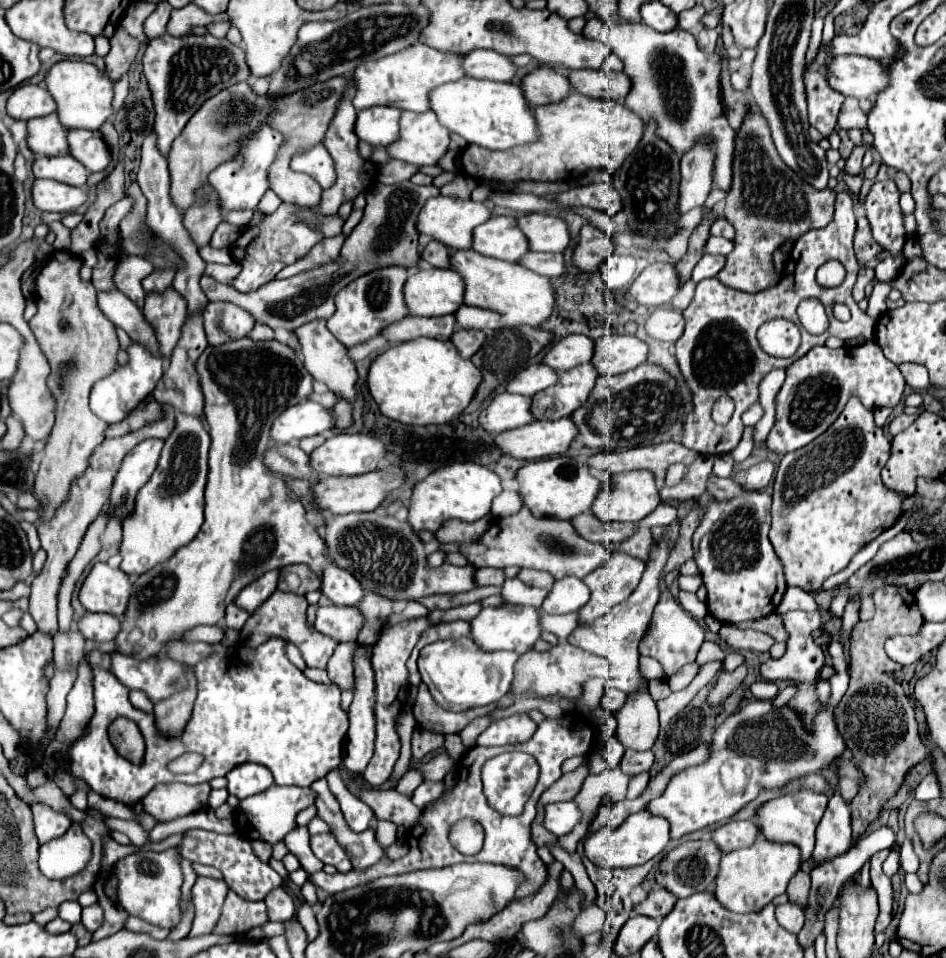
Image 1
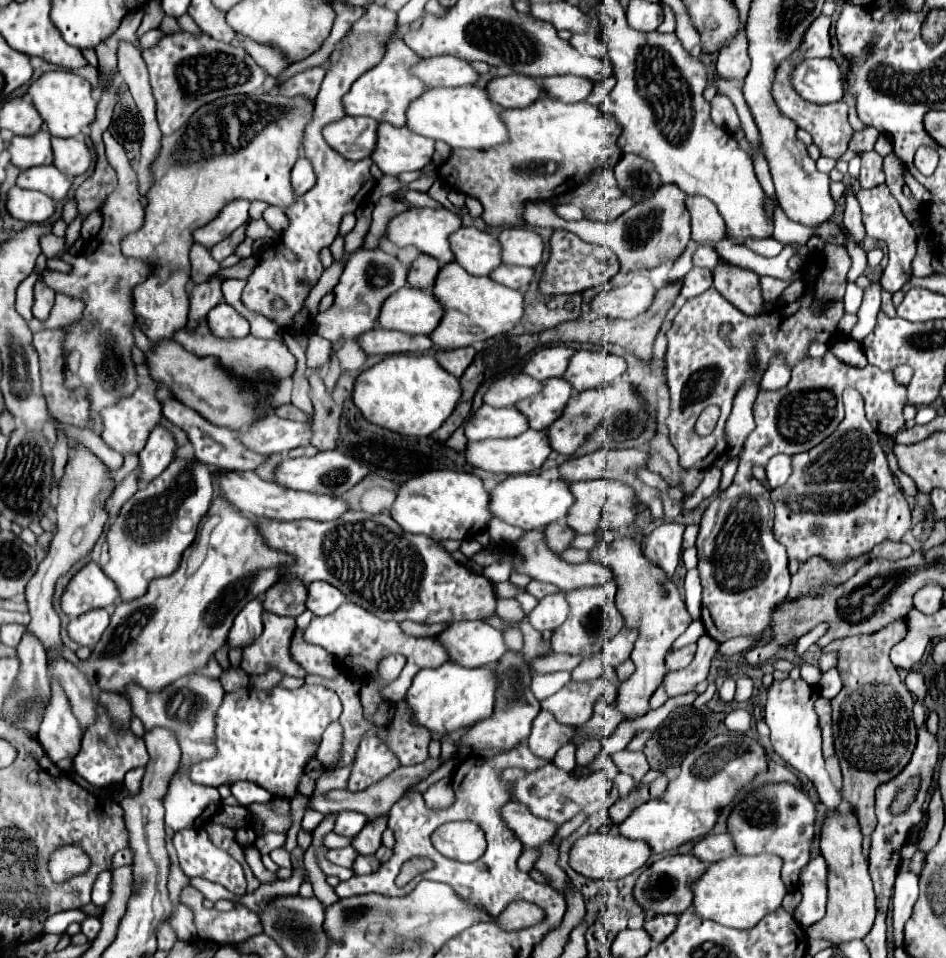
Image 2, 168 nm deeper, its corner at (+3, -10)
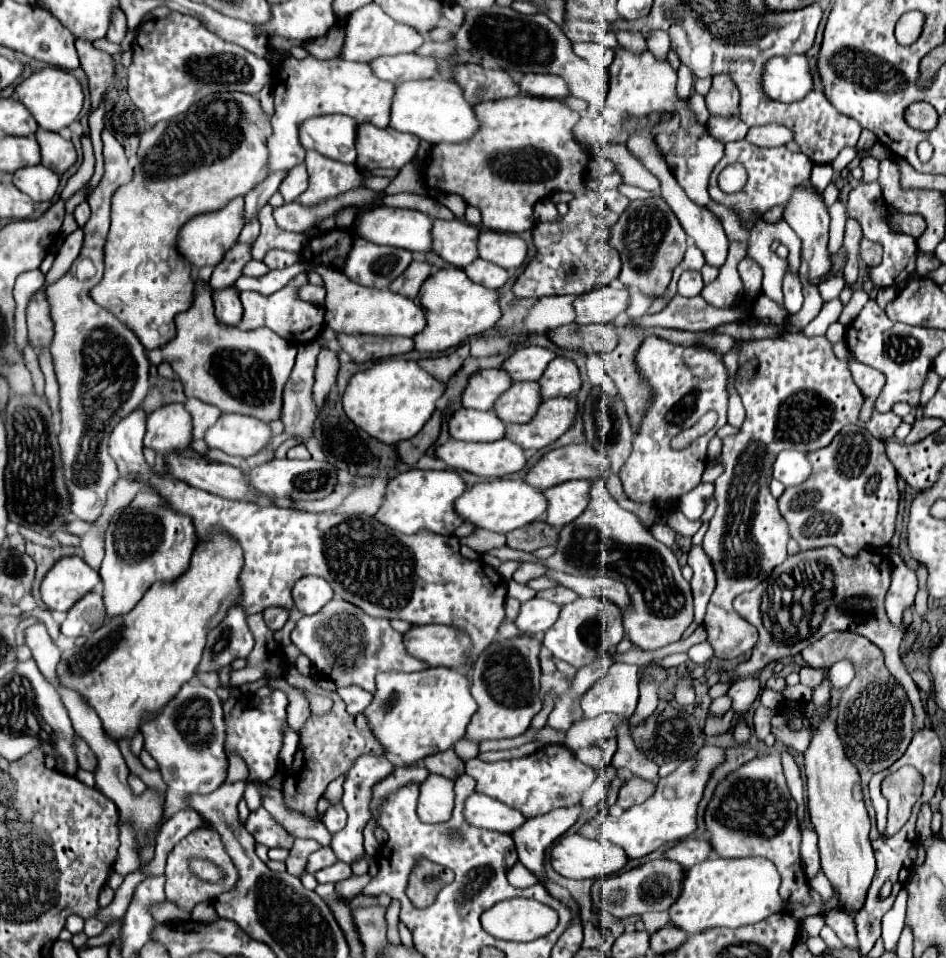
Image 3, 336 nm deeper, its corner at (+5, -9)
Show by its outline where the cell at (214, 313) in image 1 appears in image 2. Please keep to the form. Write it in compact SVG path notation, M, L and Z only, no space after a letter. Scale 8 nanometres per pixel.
M225 302L215 306L211 314L207 314L207 324L217 338L243 338L249 334L247 320L241 314L235 314L235 310L231 310L231 306L227 306Z

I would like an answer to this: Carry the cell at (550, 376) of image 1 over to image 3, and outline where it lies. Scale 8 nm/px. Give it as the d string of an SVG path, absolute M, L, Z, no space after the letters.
M481 369L469 377L467 387L461 393L461 403L467 409L489 411L495 399L509 389L511 377L503 369Z

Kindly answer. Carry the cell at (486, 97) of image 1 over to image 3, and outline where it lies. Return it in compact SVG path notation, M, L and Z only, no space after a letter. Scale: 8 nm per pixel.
M419 79L419 81L405 81L395 85L389 125L397 131L413 133L419 139L429 141L431 145L441 141L461 143L473 137L473 131L477 131L477 117L473 113L473 105L465 101L461 87L455 85L453 81Z

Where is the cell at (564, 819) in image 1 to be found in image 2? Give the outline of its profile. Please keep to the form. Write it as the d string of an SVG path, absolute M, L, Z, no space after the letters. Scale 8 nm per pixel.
M509 802L503 808L503 818L507 818L507 826L515 830L525 848L539 848L551 842L559 830L559 824L535 816L527 806L521 806L519 802Z

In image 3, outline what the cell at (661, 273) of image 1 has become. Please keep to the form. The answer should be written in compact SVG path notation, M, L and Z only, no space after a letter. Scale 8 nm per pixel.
M601 287L591 293L573 299L575 323L591 325L591 323L613 323L623 311L627 301L627 289L611 289Z

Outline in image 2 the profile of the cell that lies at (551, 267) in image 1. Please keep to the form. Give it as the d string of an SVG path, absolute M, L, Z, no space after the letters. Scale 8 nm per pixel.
M503 264L499 266L499 270L495 270L495 274L491 274L491 278L495 278L495 282L501 282L503 286L509 288L525 288L535 280L535 270L525 266Z

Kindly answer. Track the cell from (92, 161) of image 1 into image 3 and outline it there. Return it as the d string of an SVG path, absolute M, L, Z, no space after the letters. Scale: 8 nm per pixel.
M39 129L37 143L41 147L41 165L53 169L57 175L63 175L77 159L73 143L69 139L63 139L59 133Z

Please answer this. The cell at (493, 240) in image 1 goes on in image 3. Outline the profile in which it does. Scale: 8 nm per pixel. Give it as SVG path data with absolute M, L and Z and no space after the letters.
M433 219L433 251L447 263L463 269L477 259L479 229L467 221Z

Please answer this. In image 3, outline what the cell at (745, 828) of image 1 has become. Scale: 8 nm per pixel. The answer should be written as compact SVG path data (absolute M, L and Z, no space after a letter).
M683 839L665 851L665 859L679 863L683 869L689 869L695 863L705 861L711 851L713 849L711 849L709 841L705 841L705 839Z

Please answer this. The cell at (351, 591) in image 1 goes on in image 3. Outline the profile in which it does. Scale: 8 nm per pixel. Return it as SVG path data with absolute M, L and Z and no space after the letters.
M301 577L293 585L293 603L303 615L313 615L333 597L333 589L321 577Z

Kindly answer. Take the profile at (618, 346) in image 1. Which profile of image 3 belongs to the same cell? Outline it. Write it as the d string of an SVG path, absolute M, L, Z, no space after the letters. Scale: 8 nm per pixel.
M555 357L547 365L545 373L541 375L541 379L537 383L539 383L539 393L543 399L571 397L581 387L579 369L573 361L569 361L565 357Z

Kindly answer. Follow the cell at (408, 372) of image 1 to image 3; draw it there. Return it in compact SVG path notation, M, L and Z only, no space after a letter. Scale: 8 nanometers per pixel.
M383 359L371 369L359 371L349 379L349 385L343 393L343 411L371 437L379 439L381 443L395 445L399 441L411 439L423 429L435 411L435 403L443 395L443 389L445 385L429 377L429 373L415 365L415 361Z

